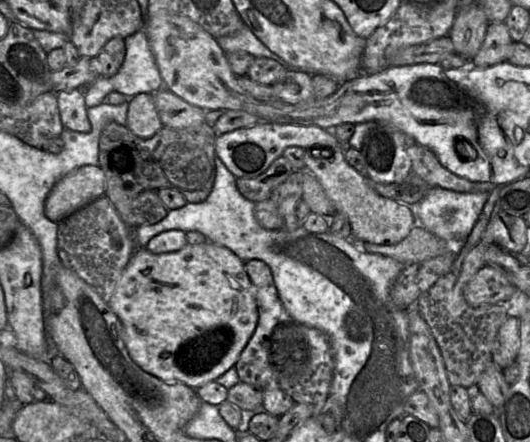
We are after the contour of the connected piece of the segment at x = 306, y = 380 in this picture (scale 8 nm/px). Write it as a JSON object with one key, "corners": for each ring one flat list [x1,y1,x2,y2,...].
{"corners":[[251,259,251,260,245,261,244,266,245,266,245,270,248,274,248,277,253,285,256,306,257,306,257,310,258,310,258,321,257,321,257,325,254,330,254,333,252,334,250,340,248,341,247,345,241,352,236,364,234,365,234,367,237,371,238,377,241,382,255,386,255,387,259,388,260,390,279,388,280,390,285,392,287,395,289,395,292,398,292,400,294,401,294,403,313,405,315,407,315,413,316,413,317,408,320,408,321,406,323,406,326,399,328,398,330,388,331,388,331,382,333,379,334,361,333,361,330,342,329,342,327,336,320,330,306,326,306,325,296,321,293,317,291,317,289,315,289,313,284,308,284,306,278,296,278,292,277,292,277,289,274,284,274,280,273,280,273,274,271,272,271,269,269,268,269,266,266,263,264,263,263,261,258,260,258,259]]}

